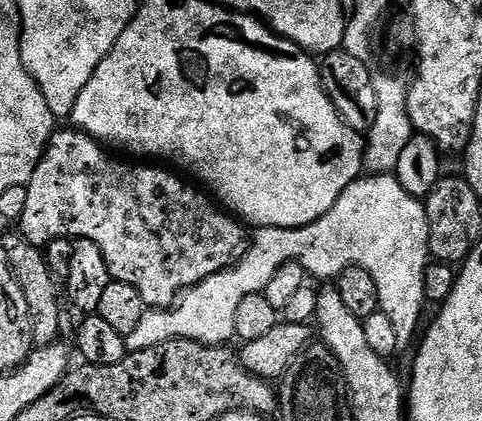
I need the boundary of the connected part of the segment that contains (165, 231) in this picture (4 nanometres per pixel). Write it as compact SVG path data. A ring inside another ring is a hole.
M77 128L69 129L55 129L26 187L27 199L20 219L20 234L31 245L46 248L49 242L57 240L58 234L67 234L70 240L92 240L92 244L104 252L111 279L132 284L132 288L136 288L136 292L140 292L146 301L147 307L156 310L171 309L187 290L198 286L208 276L226 270L246 255L247 227L235 215L216 204L205 189L199 188L181 173L158 164L143 164L138 160L121 162L110 155L113 153L103 143L97 142L89 134ZM98 170L106 173L110 181L107 186L98 175Z

